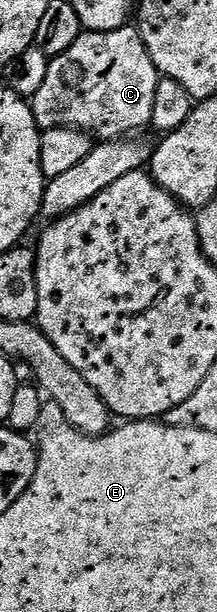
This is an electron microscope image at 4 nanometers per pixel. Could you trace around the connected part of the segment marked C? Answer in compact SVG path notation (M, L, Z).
M135 25L110 32L81 33L70 48L49 61L46 81L30 99L36 125L41 131L73 126L100 140L135 135L152 120L154 91L162 77L156 70L158 63L150 56Z

